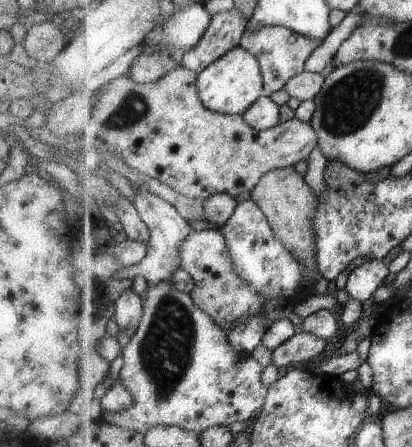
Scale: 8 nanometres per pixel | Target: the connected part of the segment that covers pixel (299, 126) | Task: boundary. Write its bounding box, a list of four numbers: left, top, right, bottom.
[84,63,320,201]

